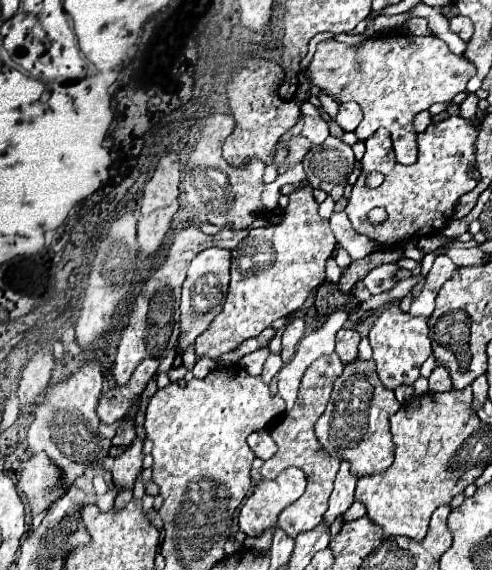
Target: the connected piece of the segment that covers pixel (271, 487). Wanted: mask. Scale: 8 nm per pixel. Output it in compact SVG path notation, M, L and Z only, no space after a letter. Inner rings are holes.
M297 467L285 469L277 479L259 481L239 511L239 529L247 537L259 537L303 491L305 475Z

